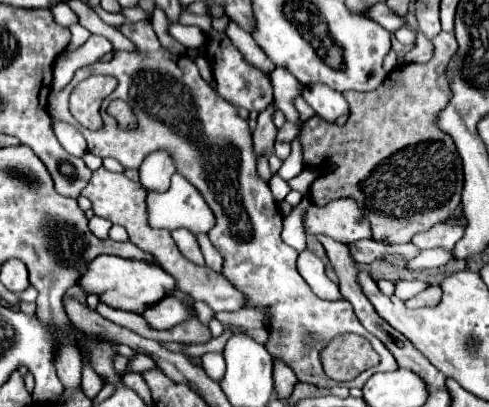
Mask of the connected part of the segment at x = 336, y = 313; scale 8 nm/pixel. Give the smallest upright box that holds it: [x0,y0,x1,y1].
[50,22,398,388]

